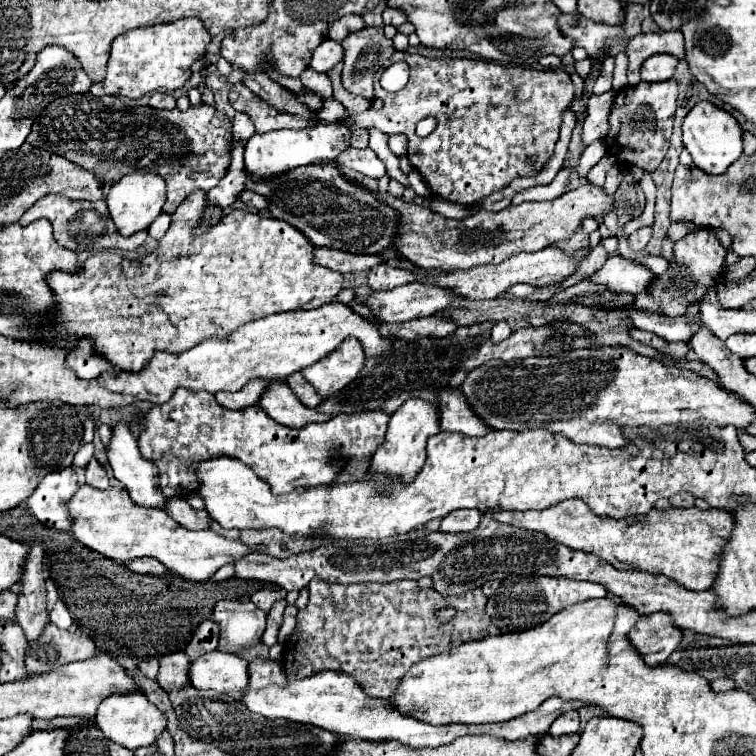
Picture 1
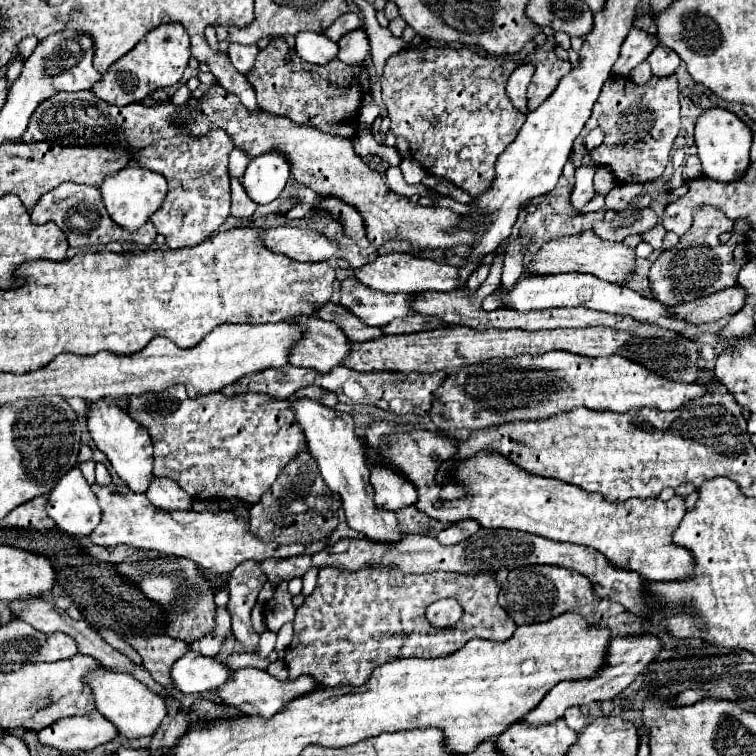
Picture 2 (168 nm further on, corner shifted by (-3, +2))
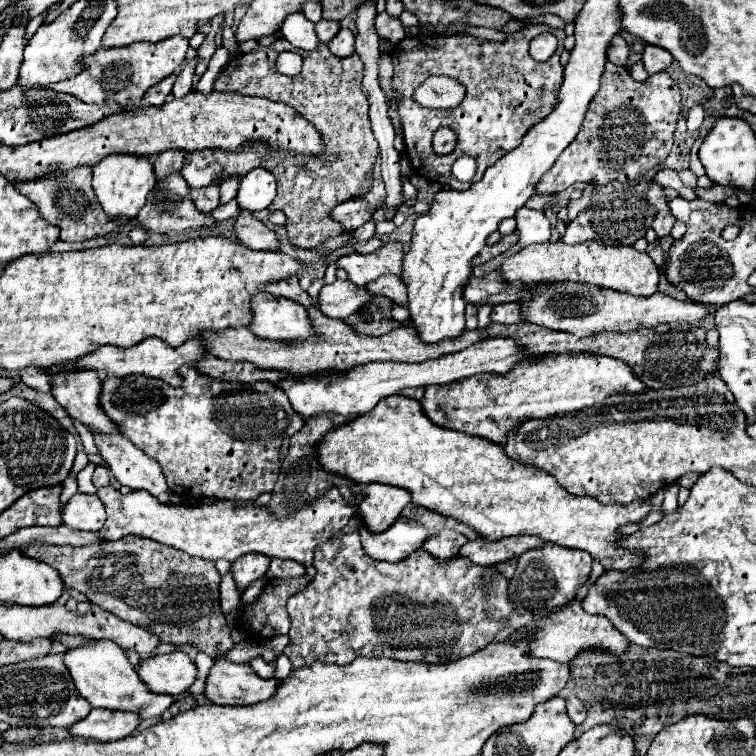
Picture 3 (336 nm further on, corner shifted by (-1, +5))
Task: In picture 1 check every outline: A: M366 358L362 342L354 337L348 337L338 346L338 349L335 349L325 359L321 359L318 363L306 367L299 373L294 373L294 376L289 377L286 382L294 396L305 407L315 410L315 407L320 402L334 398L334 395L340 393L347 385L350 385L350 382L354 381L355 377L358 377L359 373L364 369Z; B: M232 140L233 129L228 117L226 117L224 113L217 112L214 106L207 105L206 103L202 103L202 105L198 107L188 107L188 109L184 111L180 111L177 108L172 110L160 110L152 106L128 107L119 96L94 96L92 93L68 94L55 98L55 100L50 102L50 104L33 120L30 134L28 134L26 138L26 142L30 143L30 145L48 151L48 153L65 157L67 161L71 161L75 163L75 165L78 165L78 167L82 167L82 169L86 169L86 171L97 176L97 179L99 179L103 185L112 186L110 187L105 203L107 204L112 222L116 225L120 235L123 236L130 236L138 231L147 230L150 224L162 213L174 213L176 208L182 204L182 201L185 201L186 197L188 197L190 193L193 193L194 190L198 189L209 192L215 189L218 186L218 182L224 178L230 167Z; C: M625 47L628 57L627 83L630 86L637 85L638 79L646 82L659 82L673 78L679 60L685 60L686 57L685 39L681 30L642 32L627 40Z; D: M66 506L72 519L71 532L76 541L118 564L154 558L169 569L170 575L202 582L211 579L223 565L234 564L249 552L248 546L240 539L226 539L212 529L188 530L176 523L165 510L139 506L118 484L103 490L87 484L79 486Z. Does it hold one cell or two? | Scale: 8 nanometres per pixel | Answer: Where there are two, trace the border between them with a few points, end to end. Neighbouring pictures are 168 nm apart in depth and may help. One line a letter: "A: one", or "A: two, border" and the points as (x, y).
A: two, border (301, 372), (303, 378), (323, 399)
B: two, border (111, 185), (124, 174), (133, 171), (158, 174), (166, 185), (163, 212)
C: two, border (679, 59), (673, 55), (655, 53), (640, 66), (639, 78)
D: one

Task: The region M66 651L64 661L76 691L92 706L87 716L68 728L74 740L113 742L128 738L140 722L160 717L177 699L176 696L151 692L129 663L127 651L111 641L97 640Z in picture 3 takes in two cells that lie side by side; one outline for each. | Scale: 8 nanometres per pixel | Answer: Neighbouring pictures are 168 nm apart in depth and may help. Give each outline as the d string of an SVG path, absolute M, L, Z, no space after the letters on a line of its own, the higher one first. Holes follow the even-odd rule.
M97 640L66 651L64 661L76 691L79 691L92 708L132 712L132 715L136 715L140 722L143 722L149 718L160 717L177 699L176 696L151 692L133 665L129 663L127 651L111 641Z
M92 708L87 716L81 718L81 720L76 720L75 724L71 725L68 729L74 740L113 742L128 738L139 724L140 720L136 715L132 715L132 712L107 711L103 708Z

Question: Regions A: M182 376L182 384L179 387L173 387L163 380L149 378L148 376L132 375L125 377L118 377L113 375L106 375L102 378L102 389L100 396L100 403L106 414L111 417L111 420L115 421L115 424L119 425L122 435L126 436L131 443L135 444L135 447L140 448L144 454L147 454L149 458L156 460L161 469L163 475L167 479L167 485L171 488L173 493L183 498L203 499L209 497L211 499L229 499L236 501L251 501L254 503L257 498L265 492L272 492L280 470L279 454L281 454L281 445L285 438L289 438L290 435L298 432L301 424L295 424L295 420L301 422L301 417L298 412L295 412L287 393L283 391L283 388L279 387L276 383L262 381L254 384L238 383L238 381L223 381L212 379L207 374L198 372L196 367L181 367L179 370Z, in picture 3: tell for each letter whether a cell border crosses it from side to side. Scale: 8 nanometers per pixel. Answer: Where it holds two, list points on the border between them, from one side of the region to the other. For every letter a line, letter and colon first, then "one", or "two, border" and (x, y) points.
A: one

